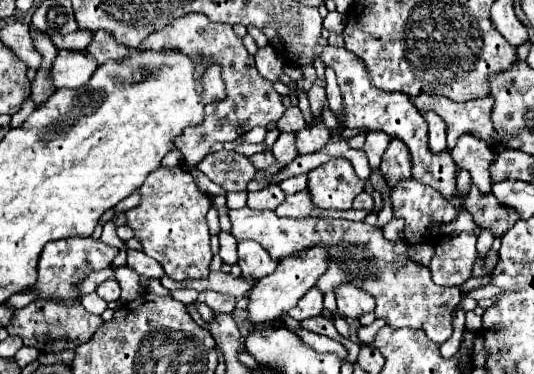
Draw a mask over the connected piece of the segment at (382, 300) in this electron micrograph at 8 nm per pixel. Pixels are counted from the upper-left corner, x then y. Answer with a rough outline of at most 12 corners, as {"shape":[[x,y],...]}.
{"shape":[[230,210],[276,260],[324,244],[322,292],[352,282],[392,328],[452,336],[460,288],[394,254],[380,228]]}

